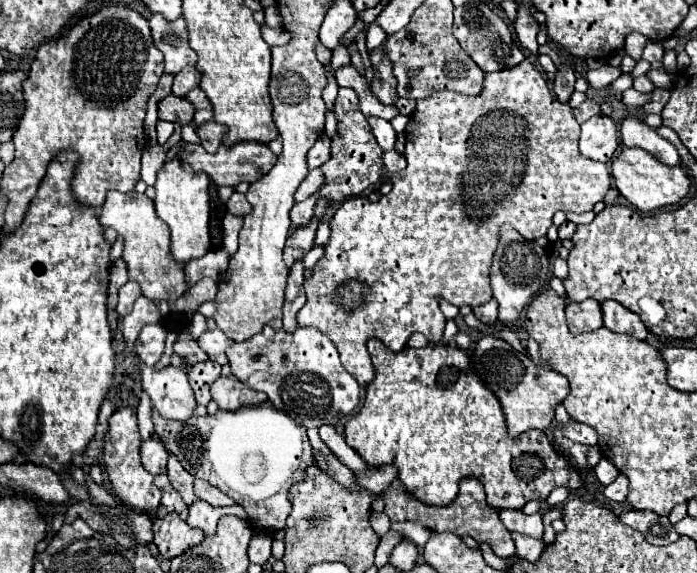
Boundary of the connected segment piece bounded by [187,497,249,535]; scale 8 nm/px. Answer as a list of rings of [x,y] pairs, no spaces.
[[[195,497],[193,505],[189,507],[187,523],[189,523],[191,527],[203,529],[205,535],[211,535],[211,533],[215,533],[215,527],[217,527],[219,517],[223,517],[223,515],[237,515],[237,517],[249,521],[247,513],[245,513],[245,509],[243,509],[241,505],[233,505],[233,509],[223,509],[223,507],[215,509],[215,507],[207,505],[207,501],[201,501],[199,497]]]

